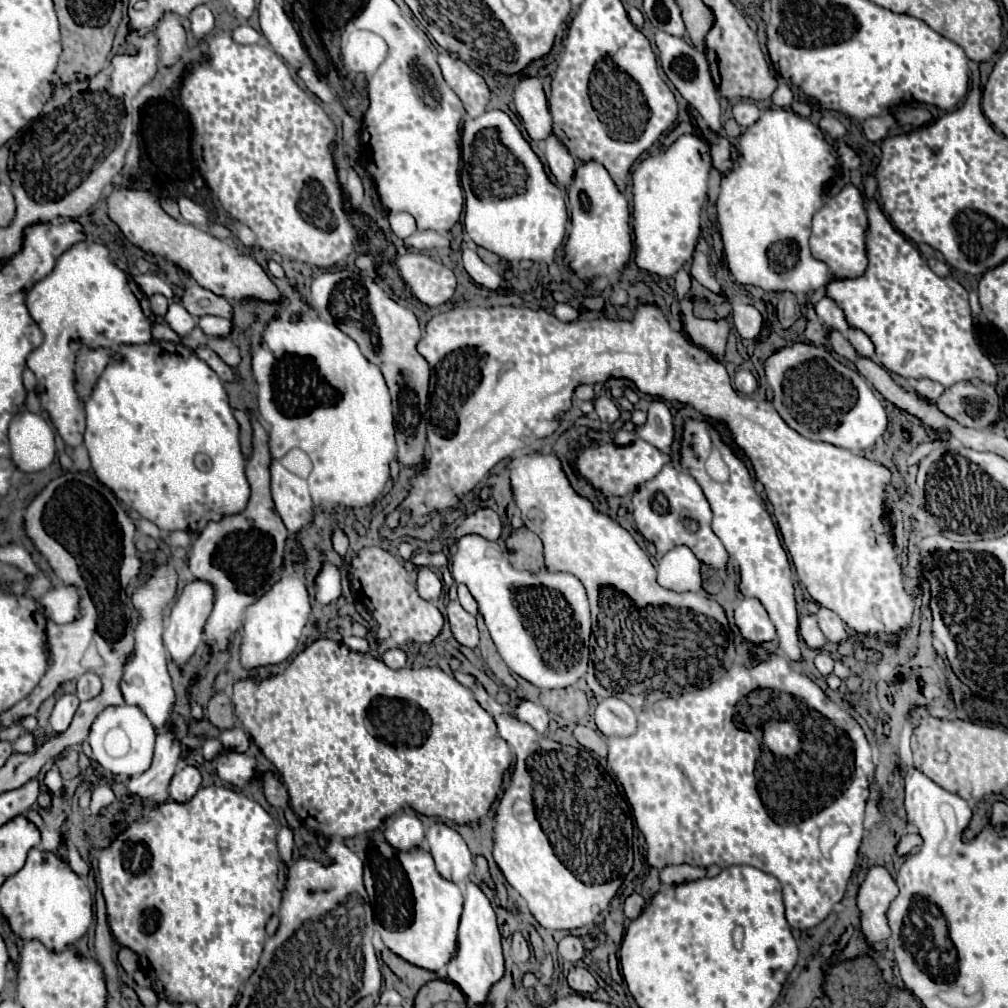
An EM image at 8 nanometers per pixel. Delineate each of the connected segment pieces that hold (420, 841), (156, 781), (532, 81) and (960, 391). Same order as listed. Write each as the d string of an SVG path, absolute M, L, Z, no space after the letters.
M400 812L396 815L390 816L385 821L386 831L384 837L386 841L400 851L408 851L414 847L422 847L425 851L430 853L430 845L426 841L426 831L430 825L434 825L436 820L434 817L429 817L428 826L419 819L415 812Z
M174 733L158 735L156 749L154 749L154 761L150 769L130 779L128 791L136 795L146 807L158 807L166 803L168 785L176 773L180 755L182 755L182 745L174 737Z
M526 75L518 79L514 87L514 105L528 135L534 141L542 141L552 133L552 117L542 89L542 79L538 75Z
M978 379L948 387L938 399L938 409L972 429L988 429L1000 419L1000 399L994 385Z

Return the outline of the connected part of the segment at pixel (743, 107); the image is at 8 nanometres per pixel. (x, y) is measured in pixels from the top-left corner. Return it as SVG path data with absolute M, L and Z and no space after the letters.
M738 101L732 107L732 115L734 115L734 119L738 121L740 127L750 127L752 123L756 123L756 119L760 115L760 109L750 101Z

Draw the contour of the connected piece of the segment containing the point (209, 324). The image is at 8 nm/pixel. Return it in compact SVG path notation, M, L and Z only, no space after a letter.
M206 315L200 319L200 329L212 337L230 337L232 335L232 321Z

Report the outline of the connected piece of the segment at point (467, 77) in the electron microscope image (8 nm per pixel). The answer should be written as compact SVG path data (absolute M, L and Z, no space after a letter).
M440 51L438 63L440 63L446 83L466 105L464 107L466 113L470 117L482 115L482 111L486 111L486 105L490 99L490 89L488 89L484 77L478 75L476 71L472 71L458 55L448 53L448 51Z

